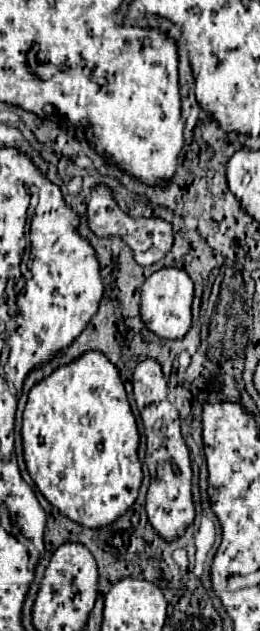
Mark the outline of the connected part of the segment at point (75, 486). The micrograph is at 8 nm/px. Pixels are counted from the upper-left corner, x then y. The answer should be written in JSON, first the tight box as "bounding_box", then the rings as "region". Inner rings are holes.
{"bounding_box":[21,353,143,529],"region":[[[85,353],[83,357],[53,371],[47,379],[37,383],[29,393],[21,433],[25,463],[31,479],[43,497],[71,521],[89,529],[107,527],[135,503],[143,481],[143,471],[137,457],[137,423],[119,379],[119,371],[101,353]],[[99,441],[103,441],[103,451],[97,451]]]}

